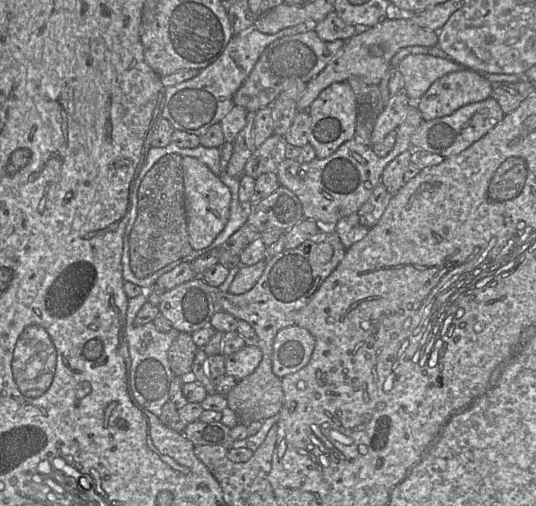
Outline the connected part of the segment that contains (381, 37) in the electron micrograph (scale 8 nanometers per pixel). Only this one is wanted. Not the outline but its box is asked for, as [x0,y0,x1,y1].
[296,19,438,111]

